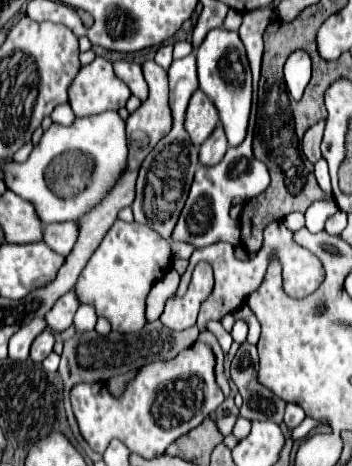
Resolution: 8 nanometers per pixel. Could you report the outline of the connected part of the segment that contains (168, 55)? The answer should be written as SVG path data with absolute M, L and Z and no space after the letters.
M166 43L166 45L162 45L160 49L158 49L158 53L156 53L156 59L154 59L160 67L164 67L164 69L168 69L170 65L172 65L172 43Z

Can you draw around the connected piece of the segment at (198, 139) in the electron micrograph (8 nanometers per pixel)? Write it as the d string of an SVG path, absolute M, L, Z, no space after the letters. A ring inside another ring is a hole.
M198 89L190 99L190 105L186 111L186 121L184 121L190 141L196 147L200 147L212 135L216 125L218 125L218 111L212 105L212 101Z

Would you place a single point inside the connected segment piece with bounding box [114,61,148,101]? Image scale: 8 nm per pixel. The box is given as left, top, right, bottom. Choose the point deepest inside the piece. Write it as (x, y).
(130, 73)

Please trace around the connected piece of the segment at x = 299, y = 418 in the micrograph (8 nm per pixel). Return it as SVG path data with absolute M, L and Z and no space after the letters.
M288 403L288 405L286 405L284 423L286 423L290 429L294 429L296 425L300 425L300 423L304 421L304 417L306 417L306 413L304 413L302 407L298 407L298 405L294 405L294 403Z

